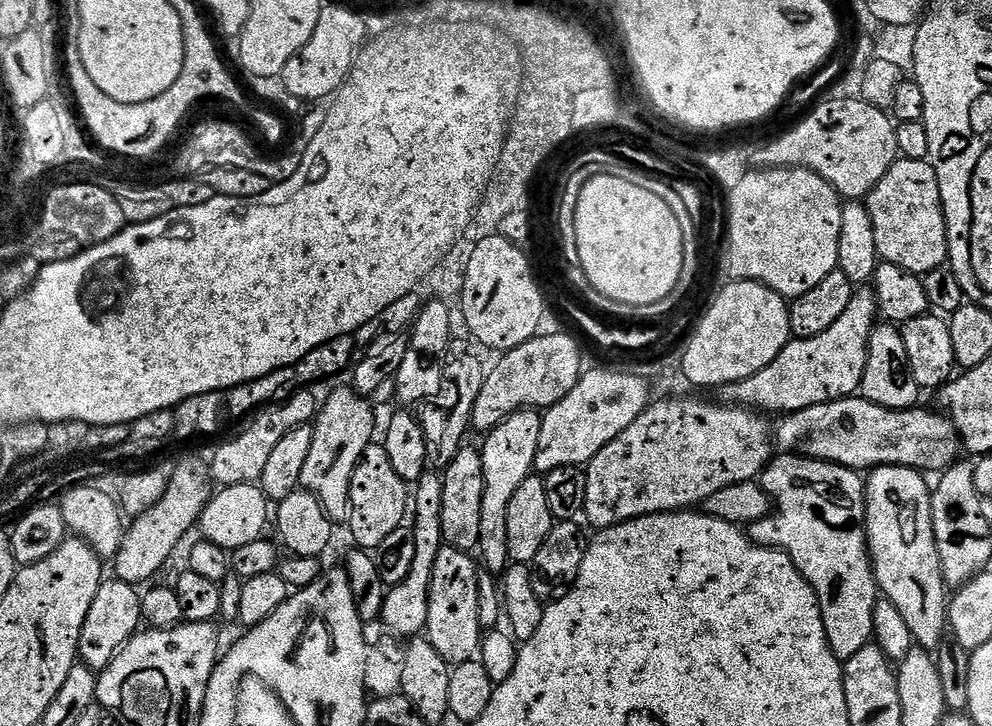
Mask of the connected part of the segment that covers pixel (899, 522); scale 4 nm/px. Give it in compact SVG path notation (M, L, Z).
M882 466L881 468L873 468L866 476L866 503L864 505L864 523L868 529L868 553L872 555L872 569L876 571L876 582L879 591L882 593L883 599L894 602L894 606L898 606L902 618L906 618L906 626L910 626L912 631L912 639L921 648L936 650L941 647L940 643L944 640L944 632L949 631L948 627L948 601L950 599L950 589L944 583L944 575L942 574L942 562L938 554L938 546L936 545L936 535L934 534L934 514L932 513L932 488L927 484L925 473L917 472L914 468L903 468L902 466Z

